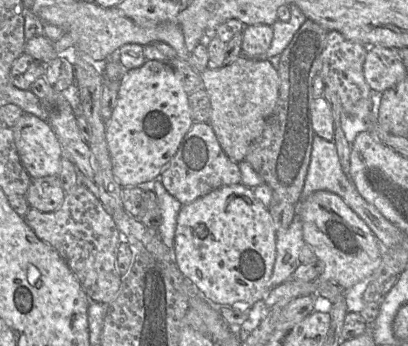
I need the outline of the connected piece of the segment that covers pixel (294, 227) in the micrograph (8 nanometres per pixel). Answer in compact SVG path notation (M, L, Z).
M298 214L285 229L276 232L276 258L270 278L270 288L290 279L300 265L299 253L305 244L302 221Z

